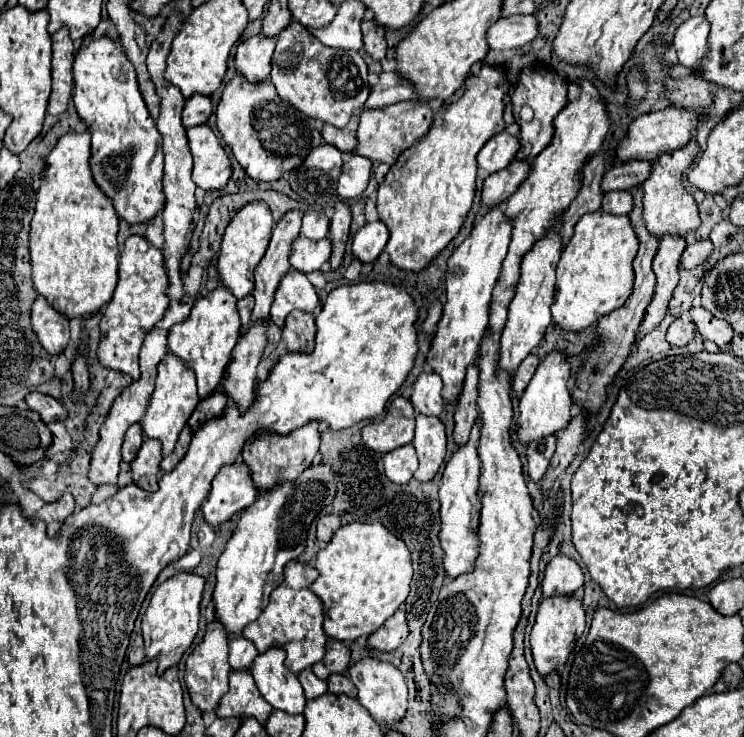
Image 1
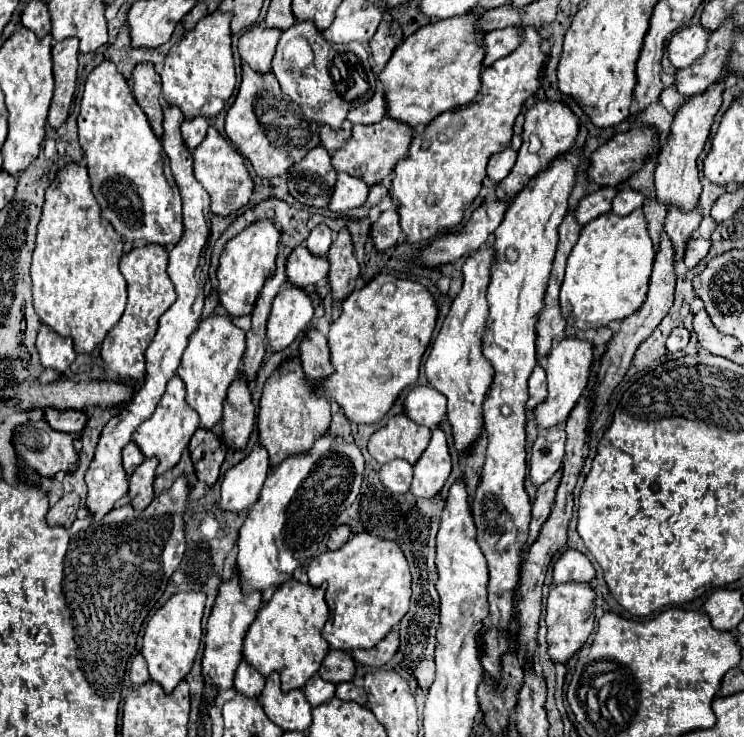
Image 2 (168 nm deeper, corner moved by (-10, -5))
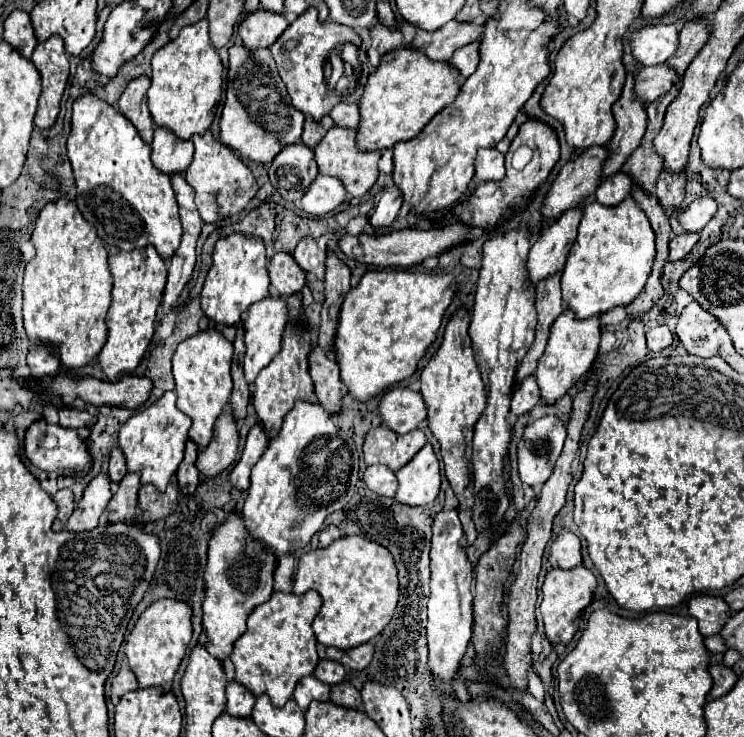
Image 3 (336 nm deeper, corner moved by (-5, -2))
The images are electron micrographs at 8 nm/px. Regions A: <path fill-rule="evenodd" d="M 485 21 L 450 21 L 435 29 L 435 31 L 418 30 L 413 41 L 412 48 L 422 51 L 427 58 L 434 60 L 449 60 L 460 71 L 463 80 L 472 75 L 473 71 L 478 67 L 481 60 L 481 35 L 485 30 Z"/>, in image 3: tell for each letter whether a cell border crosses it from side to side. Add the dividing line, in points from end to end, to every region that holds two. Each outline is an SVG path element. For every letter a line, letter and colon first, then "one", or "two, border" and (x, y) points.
A: two, border (480, 40), (474, 40), (461, 46), (450, 56), (449, 60)

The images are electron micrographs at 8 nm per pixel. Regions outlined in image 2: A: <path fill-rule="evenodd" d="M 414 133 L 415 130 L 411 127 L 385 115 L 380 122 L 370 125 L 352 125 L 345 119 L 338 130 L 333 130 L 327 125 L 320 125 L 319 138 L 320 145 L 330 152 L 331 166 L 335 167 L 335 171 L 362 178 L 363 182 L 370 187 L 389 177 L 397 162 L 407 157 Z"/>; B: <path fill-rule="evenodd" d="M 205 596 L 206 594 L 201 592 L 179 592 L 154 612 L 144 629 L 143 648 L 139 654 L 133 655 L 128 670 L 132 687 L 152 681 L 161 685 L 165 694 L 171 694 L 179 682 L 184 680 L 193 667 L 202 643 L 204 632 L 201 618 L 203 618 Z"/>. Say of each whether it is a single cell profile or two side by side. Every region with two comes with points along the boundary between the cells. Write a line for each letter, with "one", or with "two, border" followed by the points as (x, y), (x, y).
A: two, border (352, 125), (350, 136), (347, 140), (330, 153)
B: two, border (140, 653), (147, 666), (148, 676), (151, 680)

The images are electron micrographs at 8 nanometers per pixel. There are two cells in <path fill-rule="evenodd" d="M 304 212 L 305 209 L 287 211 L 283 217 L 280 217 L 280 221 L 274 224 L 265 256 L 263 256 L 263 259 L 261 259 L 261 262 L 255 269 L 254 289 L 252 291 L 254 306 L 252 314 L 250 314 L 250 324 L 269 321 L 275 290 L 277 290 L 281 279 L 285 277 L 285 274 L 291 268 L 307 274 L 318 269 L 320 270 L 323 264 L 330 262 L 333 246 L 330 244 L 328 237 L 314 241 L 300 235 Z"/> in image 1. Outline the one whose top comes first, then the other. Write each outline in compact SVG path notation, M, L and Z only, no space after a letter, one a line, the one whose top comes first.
M293 209L287 211L283 217L280 217L280 221L274 224L274 229L271 235L271 240L265 256L257 265L254 274L254 289L252 291L252 297L254 298L254 306L252 314L250 314L250 324L259 323L263 321L269 321L271 305L274 301L274 293L277 287L285 277L285 274L291 270L291 263L289 261L290 253L292 250L292 243L299 237L302 227L302 220L305 209Z
M299 237L292 243L289 261L292 269L303 273L311 273L320 270L323 264L330 262L333 246L328 237L317 241Z

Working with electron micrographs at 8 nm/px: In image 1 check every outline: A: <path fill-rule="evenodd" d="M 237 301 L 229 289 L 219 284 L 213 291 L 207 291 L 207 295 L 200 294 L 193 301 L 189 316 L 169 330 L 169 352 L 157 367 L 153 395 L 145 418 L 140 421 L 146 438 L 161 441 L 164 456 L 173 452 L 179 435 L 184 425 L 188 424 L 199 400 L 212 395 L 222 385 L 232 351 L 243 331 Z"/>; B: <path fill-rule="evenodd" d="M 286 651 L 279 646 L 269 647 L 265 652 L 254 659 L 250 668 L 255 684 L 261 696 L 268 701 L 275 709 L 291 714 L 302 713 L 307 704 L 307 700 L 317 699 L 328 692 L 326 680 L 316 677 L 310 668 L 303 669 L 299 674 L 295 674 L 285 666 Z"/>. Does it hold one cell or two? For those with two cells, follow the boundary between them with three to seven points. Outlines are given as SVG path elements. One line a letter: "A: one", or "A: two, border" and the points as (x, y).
A: two, border (169, 351), (193, 370), (197, 395), (200, 399)
B: two, border (297, 674), (296, 677), (300, 682), (304, 696), (308, 699)

